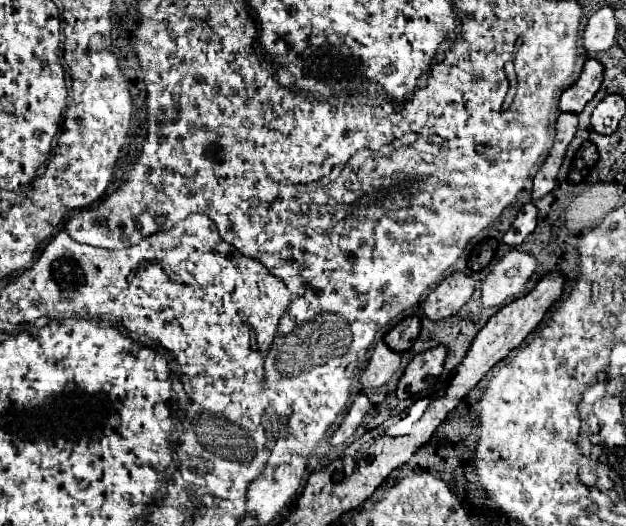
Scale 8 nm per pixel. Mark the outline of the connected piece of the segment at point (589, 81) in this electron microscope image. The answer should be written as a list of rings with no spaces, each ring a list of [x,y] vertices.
[[[587,59],[579,81],[575,81],[563,95],[559,101],[559,109],[561,111],[569,111],[569,113],[581,113],[583,107],[587,105],[587,101],[593,99],[593,95],[597,93],[597,89],[603,83],[603,75],[605,69],[597,59]]]

